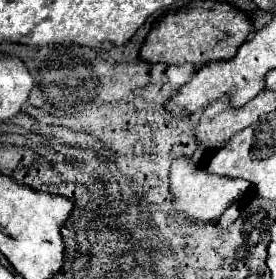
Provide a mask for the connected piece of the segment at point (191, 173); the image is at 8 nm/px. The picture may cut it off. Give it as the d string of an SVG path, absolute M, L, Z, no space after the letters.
M198 154L174 158L172 170L170 170L170 184L172 184L172 194L176 196L176 210L184 212L186 218L190 218L192 222L198 222L198 224L218 220L222 216L222 212L236 198L242 198L250 188L250 182L244 178L228 178L228 176L212 174L208 170L204 158Z

